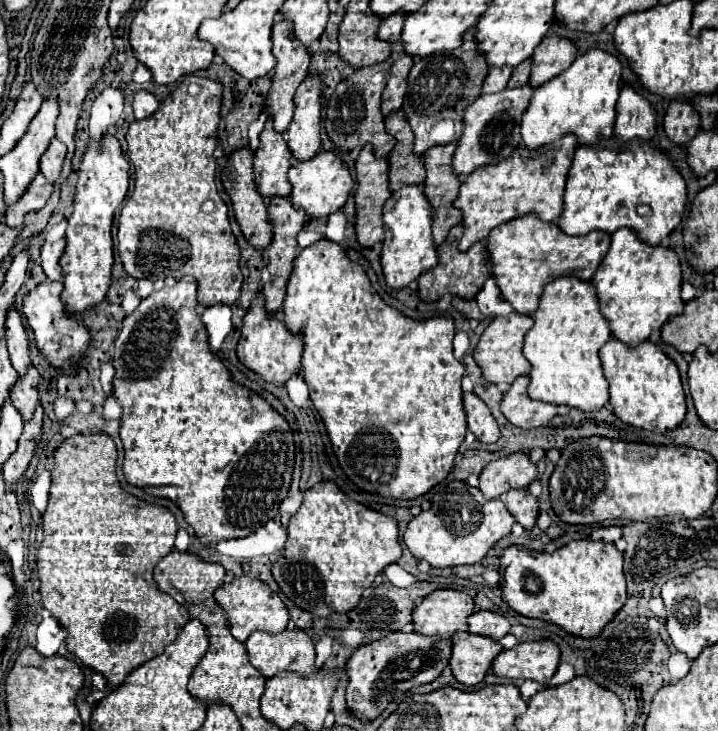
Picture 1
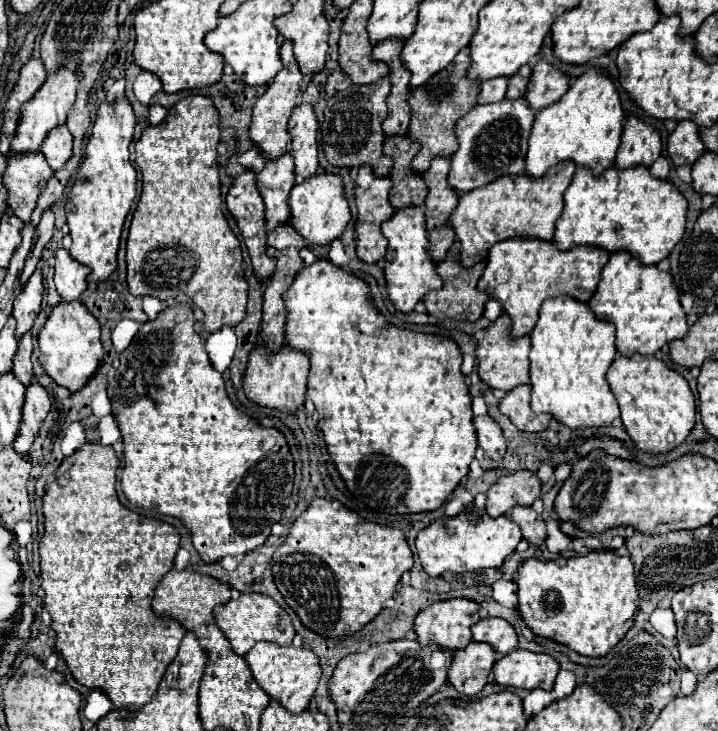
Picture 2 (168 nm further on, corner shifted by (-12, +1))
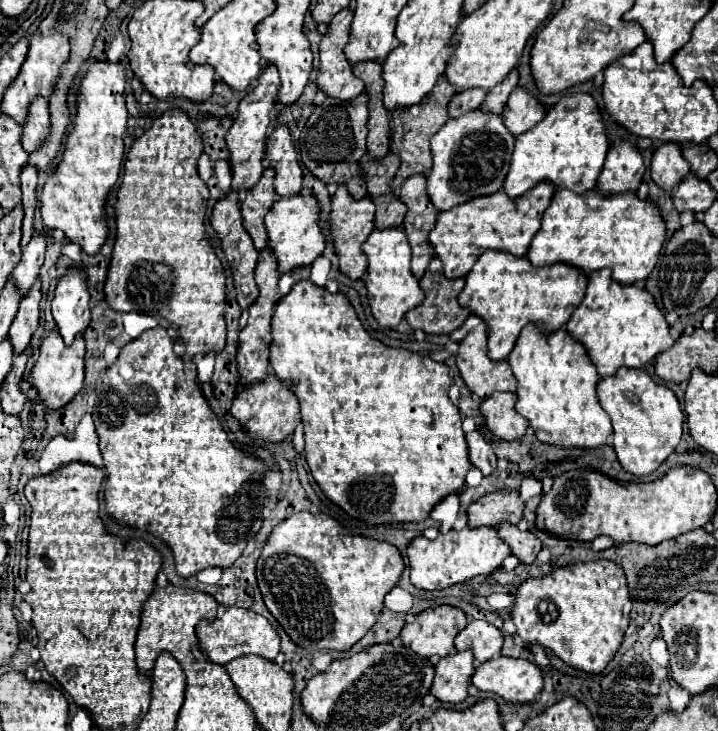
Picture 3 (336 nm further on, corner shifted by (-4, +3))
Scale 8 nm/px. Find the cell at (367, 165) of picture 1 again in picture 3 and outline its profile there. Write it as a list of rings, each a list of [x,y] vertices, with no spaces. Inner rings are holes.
[[[338,187],[338,191],[332,197],[332,211],[330,211],[330,233],[332,233],[332,241],[334,241],[334,249],[340,261],[340,271],[344,275],[348,275],[350,279],[360,279],[366,271],[366,255],[362,255],[362,243],[366,241],[366,237],[374,231],[374,207],[372,207],[372,199],[364,197],[360,201],[354,201],[346,187]]]

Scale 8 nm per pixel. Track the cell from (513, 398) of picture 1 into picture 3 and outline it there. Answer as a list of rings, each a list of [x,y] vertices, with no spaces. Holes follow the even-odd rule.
[[[494,393],[482,401],[480,415],[496,439],[514,441],[528,429],[528,421],[514,411],[514,403],[514,393]]]

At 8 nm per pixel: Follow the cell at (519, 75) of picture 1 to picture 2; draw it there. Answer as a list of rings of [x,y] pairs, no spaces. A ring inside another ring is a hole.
[[[522,65],[522,67],[520,67],[520,71],[518,71],[516,75],[512,75],[512,77],[510,77],[506,97],[522,97],[522,95],[526,93],[526,87],[528,87],[530,75],[532,75],[530,65]]]

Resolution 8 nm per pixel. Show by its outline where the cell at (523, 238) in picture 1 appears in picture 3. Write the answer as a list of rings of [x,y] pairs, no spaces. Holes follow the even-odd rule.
[[[486,251],[484,255],[480,255],[476,265],[468,273],[466,285],[464,285],[462,293],[458,295],[458,303],[460,303],[460,307],[470,309],[474,315],[478,315],[486,323],[486,327],[488,327],[488,357],[492,361],[500,363],[500,361],[506,361],[506,357],[514,349],[514,343],[516,343],[520,331],[528,323],[534,323],[544,335],[550,335],[550,333],[562,329],[566,325],[566,321],[570,319],[572,311],[580,305],[580,299],[584,299],[586,283],[588,283],[588,277],[570,265],[556,263],[550,267],[534,267],[526,257],[516,259],[514,255],[508,255],[508,253]]]

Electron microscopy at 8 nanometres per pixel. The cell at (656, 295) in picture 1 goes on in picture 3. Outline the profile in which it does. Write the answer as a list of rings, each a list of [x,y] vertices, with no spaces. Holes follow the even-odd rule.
[[[608,269],[590,275],[586,295],[566,323],[566,331],[574,341],[584,345],[590,361],[598,365],[596,371],[600,377],[612,377],[620,367],[642,369],[648,361],[674,345],[664,313],[656,307],[652,295],[634,285],[618,285]]]

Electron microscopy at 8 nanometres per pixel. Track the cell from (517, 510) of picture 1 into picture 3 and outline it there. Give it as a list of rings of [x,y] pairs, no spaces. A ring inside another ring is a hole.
[[[502,523],[498,529],[498,535],[500,539],[504,539],[504,543],[508,543],[512,555],[516,555],[518,561],[524,565],[534,563],[538,551],[542,549],[542,543],[534,533],[520,531],[518,527],[512,527],[510,523]]]

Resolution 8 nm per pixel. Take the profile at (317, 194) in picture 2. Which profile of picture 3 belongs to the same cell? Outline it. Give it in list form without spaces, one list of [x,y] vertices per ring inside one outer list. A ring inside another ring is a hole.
[[[294,195],[292,199],[278,199],[268,215],[264,217],[266,233],[268,233],[268,247],[276,255],[278,261],[278,271],[290,273],[298,267],[308,267],[314,263],[316,257],[322,255],[324,251],[324,235],[320,231],[320,207],[318,199],[314,195]]]

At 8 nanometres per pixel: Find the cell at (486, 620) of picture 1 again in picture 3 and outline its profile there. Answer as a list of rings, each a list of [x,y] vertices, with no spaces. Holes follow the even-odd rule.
[[[470,621],[456,637],[456,651],[470,649],[474,653],[476,663],[484,663],[496,657],[502,649],[502,631],[488,621]]]

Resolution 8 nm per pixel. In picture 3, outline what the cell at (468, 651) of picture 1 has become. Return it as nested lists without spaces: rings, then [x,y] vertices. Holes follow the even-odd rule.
[[[472,651],[448,655],[438,661],[430,693],[442,703],[462,703],[468,697],[470,677],[474,673]]]

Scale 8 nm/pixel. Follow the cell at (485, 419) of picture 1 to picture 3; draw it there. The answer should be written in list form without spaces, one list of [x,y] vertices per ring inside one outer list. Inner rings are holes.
[[[472,431],[466,435],[468,441],[468,451],[470,451],[470,461],[476,469],[482,471],[482,475],[490,475],[496,469],[496,455],[492,447],[484,441],[484,437],[478,431]]]

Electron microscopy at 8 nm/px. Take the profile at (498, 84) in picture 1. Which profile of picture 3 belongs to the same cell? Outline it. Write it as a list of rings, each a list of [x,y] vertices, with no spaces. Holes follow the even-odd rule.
[[[468,89],[468,91],[456,93],[448,103],[448,117],[456,119],[468,111],[478,109],[480,103],[484,101],[484,95],[486,95],[486,91],[480,91],[480,89]]]

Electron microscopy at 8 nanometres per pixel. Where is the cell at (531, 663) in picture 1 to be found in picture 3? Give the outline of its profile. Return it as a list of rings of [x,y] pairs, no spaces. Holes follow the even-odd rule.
[[[504,655],[494,657],[494,659],[478,665],[474,675],[472,675],[472,685],[476,689],[480,689],[480,691],[494,693],[494,695],[502,697],[510,705],[532,703],[538,697],[538,693],[542,691],[542,687],[544,687],[542,673],[540,673],[540,669],[534,663],[530,663],[526,659],[508,659]]]

